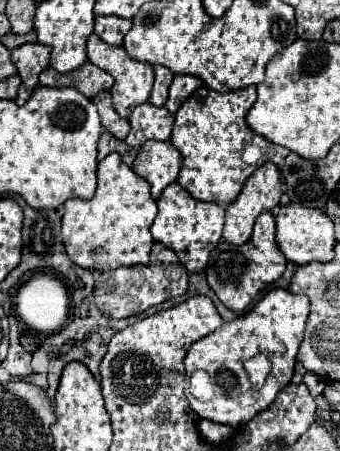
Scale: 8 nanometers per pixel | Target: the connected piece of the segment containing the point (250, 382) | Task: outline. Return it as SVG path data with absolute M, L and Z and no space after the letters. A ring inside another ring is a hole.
M276 288L276 290L270 290L248 314L232 322L224 322L212 334L208 334L206 338L200 338L194 346L190 346L188 356L184 358L184 366L188 372L186 398L192 410L200 418L206 418L218 424L228 424L228 426L244 426L258 412L266 410L274 402L276 394L286 384L290 384L290 378L294 374L296 352L300 342L304 340L304 324L308 320L308 312L310 312L310 300L306 296L294 296L284 288ZM194 370L206 370L210 376L214 396L206 402L194 398L188 390Z

